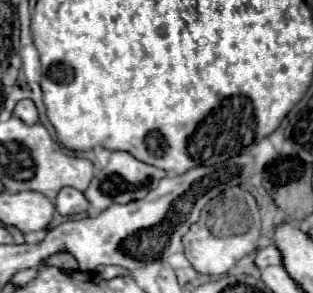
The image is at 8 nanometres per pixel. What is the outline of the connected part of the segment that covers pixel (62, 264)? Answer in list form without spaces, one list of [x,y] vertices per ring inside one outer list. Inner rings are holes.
[[[57,252],[57,254],[53,254],[51,258],[47,258],[47,264],[57,266],[61,270],[77,270],[79,268],[77,260],[69,252]]]

